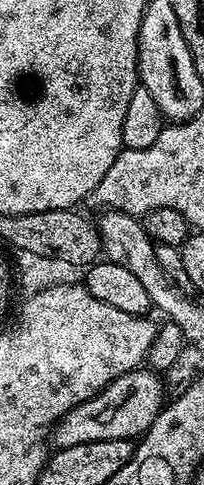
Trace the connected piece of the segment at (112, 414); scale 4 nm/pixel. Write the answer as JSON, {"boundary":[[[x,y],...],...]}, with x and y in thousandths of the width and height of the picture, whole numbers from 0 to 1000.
{"boundary":[[[657,763],[564,779],[500,808],[471,808],[426,829],[377,833],[250,885],[265,926],[387,920],[407,911],[647,907],[711,897],[819,825],[819,800],[794,777],[750,763]]]}

